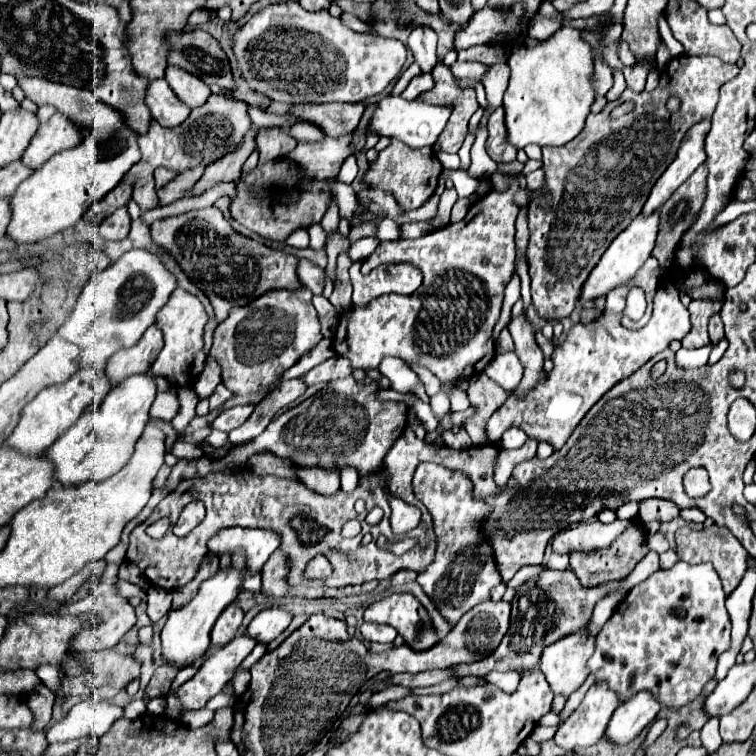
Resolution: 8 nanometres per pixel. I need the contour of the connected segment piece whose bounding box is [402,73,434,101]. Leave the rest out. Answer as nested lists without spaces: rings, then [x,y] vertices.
[[[420,73],[420,75],[412,77],[412,81],[410,81],[410,83],[408,83],[408,87],[404,89],[402,97],[404,97],[404,99],[408,99],[408,101],[414,101],[422,91],[432,89],[432,85],[434,85],[434,81],[432,81],[430,73]]]

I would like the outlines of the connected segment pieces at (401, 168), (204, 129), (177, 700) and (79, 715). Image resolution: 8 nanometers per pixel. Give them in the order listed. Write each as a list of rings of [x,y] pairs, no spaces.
[[[392,141],[386,149],[378,153],[378,159],[368,165],[368,171],[362,181],[372,189],[384,189],[386,193],[394,195],[394,199],[402,209],[416,209],[434,195],[440,171],[442,171],[442,165],[436,159],[432,147],[414,151],[414,149],[408,149],[408,145],[404,145],[402,141]]]
[[[224,93],[210,95],[202,107],[194,107],[188,119],[176,127],[168,129],[152,119],[146,133],[136,133],[136,143],[142,151],[142,159],[134,163],[130,171],[124,175],[124,179],[134,187],[132,199],[140,205],[142,211],[156,207],[156,201],[158,201],[154,195],[154,169],[156,167],[184,171],[192,167],[210,165],[212,161],[218,161],[224,155],[238,149],[250,127],[252,127],[252,121],[248,115],[248,103],[234,99],[230,95],[224,95]]]
[[[242,635],[242,637],[236,637],[232,643],[224,645],[222,649],[208,653],[206,661],[202,663],[202,667],[198,669],[198,673],[190,681],[186,681],[176,693],[168,693],[168,711],[164,715],[178,721],[180,719],[180,705],[184,709],[202,709],[210,697],[218,695],[224,689],[224,685],[232,679],[238,663],[254,649],[254,645],[256,645],[256,641],[252,641],[252,637],[244,637]]]
[[[90,697],[74,705],[72,713],[68,713],[62,721],[46,727],[44,735],[48,743],[100,737],[108,731],[108,725],[112,725],[116,717],[122,717],[122,707],[98,697]]]

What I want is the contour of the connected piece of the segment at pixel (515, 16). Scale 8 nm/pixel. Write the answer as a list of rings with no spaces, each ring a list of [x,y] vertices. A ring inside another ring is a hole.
[[[514,5],[512,9],[508,9],[508,13],[500,13],[500,9],[484,7],[476,11],[460,31],[456,31],[454,47],[468,49],[472,45],[488,45],[488,41],[496,41],[496,37],[504,37],[504,33],[508,33],[506,43],[512,43],[516,35],[520,37],[526,33],[524,27],[518,29],[522,15],[524,15],[522,5]]]

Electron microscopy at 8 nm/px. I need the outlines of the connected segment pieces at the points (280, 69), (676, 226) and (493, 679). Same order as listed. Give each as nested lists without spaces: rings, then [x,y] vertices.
[[[298,1],[272,3],[232,35],[238,69],[252,91],[280,103],[358,103],[378,95],[400,75],[406,47],[398,39],[356,33],[326,9],[306,11]]]
[[[700,165],[690,179],[686,179],[674,195],[660,207],[660,229],[658,239],[652,255],[664,265],[664,269],[670,267],[674,261],[674,249],[684,233],[696,219],[696,213],[700,211],[704,197],[706,197],[706,165]]]
[[[506,671],[506,673],[492,673],[492,675],[486,675],[484,677],[488,683],[500,687],[502,691],[506,693],[514,693],[518,689],[518,683],[520,683],[520,675],[514,673],[514,671]]]

